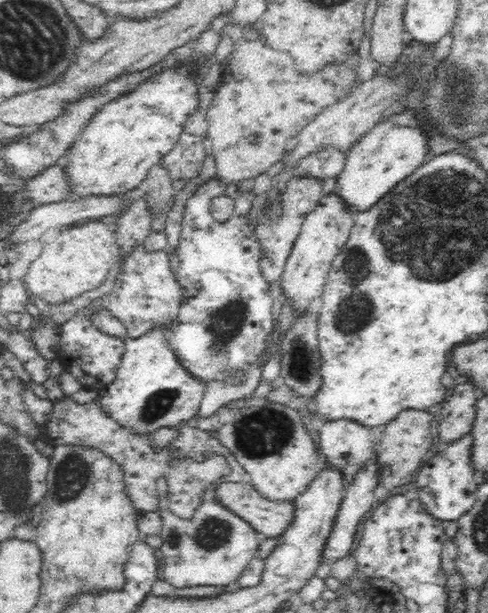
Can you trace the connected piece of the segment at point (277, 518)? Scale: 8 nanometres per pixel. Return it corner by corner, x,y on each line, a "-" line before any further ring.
220,481
212,488
214,497
221,506
225,506
236,516
244,519
257,533
267,538
280,536
292,522
294,516
295,501
275,502
263,497
254,487
251,481
229,482

